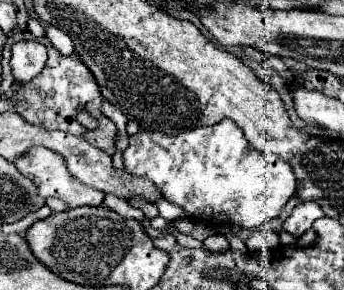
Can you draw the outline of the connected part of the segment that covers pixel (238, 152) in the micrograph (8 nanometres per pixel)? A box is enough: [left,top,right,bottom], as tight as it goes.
[124,119,296,229]

